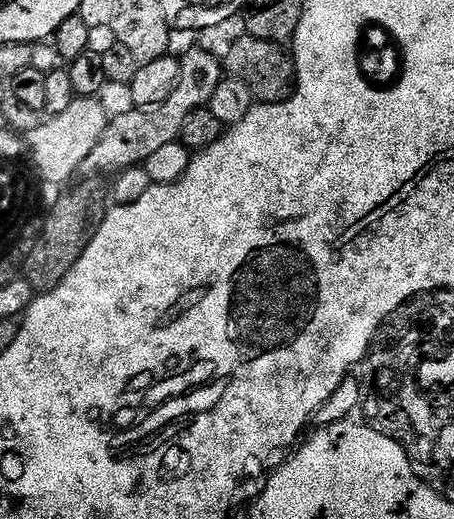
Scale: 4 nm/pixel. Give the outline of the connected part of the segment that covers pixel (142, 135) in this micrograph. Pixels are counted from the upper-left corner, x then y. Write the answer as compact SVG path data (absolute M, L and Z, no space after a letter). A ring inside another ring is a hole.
M193 48L180 58L179 77L177 87L173 89L165 103L143 110L138 107L128 109L129 111L112 116L104 135L98 140L97 146L85 159L82 172L87 175L99 175L95 173L119 173L130 167L144 164L150 155L158 148L178 140L186 125L187 117L195 110L206 108L211 101L213 91L223 82L225 70L218 57L209 54L199 48Z

